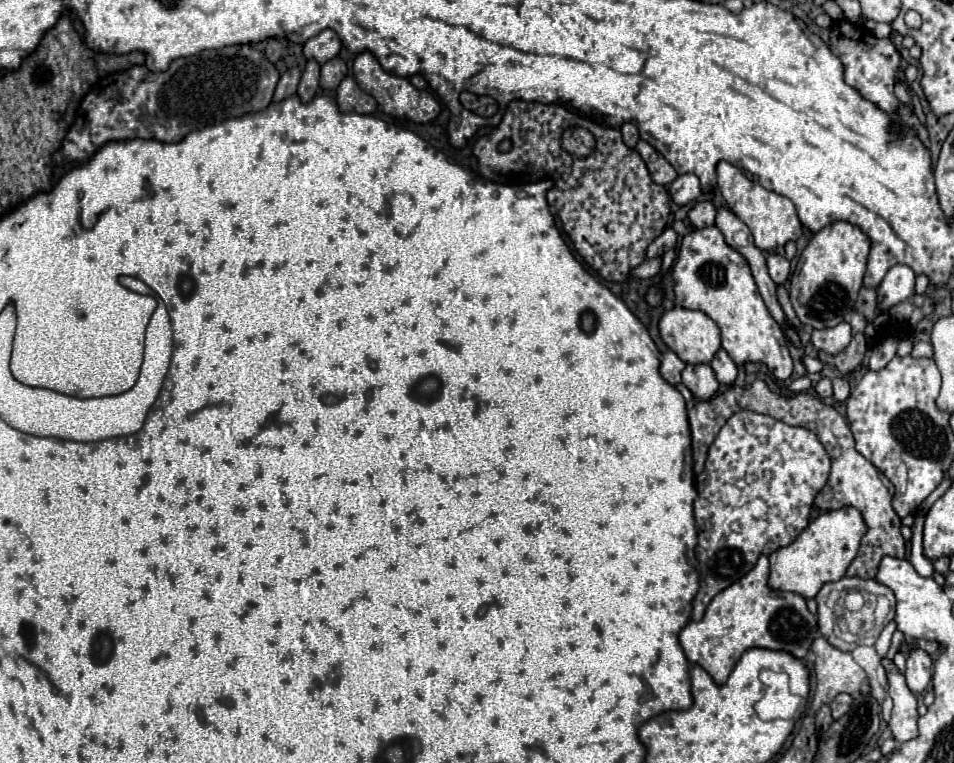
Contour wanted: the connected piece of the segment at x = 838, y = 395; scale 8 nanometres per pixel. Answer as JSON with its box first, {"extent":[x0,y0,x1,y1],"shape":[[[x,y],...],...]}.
{"extent":[832,378,850,402],"shape":[[[834,378],[832,380],[832,386],[834,386],[834,400],[838,402],[844,402],[848,398],[848,392],[850,392],[850,386],[844,378]]]}

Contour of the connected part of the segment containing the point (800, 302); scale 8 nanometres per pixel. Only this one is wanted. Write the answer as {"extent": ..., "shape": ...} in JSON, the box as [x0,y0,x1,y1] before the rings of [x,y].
{"extent":[790,220,870,328],"shape":[[[840,220],[814,234],[790,278],[790,300],[802,324],[810,328],[832,328],[844,320],[862,288],[868,252],[870,238],[856,224]]]}

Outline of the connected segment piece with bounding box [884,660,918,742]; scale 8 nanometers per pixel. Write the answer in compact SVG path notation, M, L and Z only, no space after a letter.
M884 660L884 668L888 674L888 694L894 700L894 710L890 718L890 730L898 742L908 742L918 734L918 712L916 712L916 696L908 690L904 676L896 670L890 660Z

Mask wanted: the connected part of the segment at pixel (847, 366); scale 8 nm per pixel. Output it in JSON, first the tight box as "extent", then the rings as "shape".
{"extent":[818,334,866,374],"shape":[[[854,334],[852,342],[840,354],[824,354],[820,350],[818,358],[826,364],[836,366],[840,372],[846,374],[846,372],[852,372],[856,366],[860,366],[864,354],[866,354],[866,336],[864,334]]]}

